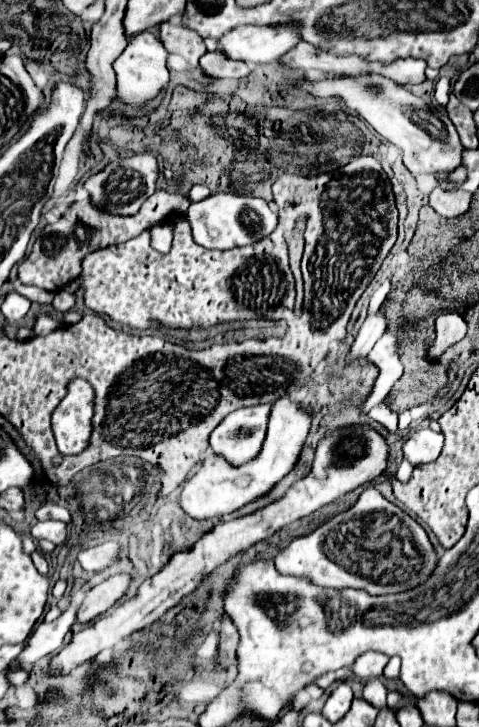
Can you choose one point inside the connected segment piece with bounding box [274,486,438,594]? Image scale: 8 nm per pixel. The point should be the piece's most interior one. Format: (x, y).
(376, 546)

